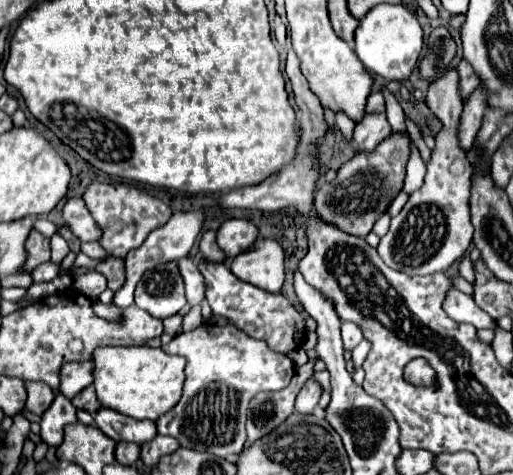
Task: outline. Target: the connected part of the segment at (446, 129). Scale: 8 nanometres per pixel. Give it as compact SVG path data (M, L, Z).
M450 67L440 79L432 81L426 93L428 109L442 121L442 129L436 135L436 147L424 185L414 191L404 209L392 219L388 233L378 243L378 255L390 269L404 271L408 275L430 275L446 271L458 261L472 243L470 223L470 175L472 167L466 159L466 151L456 147L456 119L460 119L460 77L456 67Z

